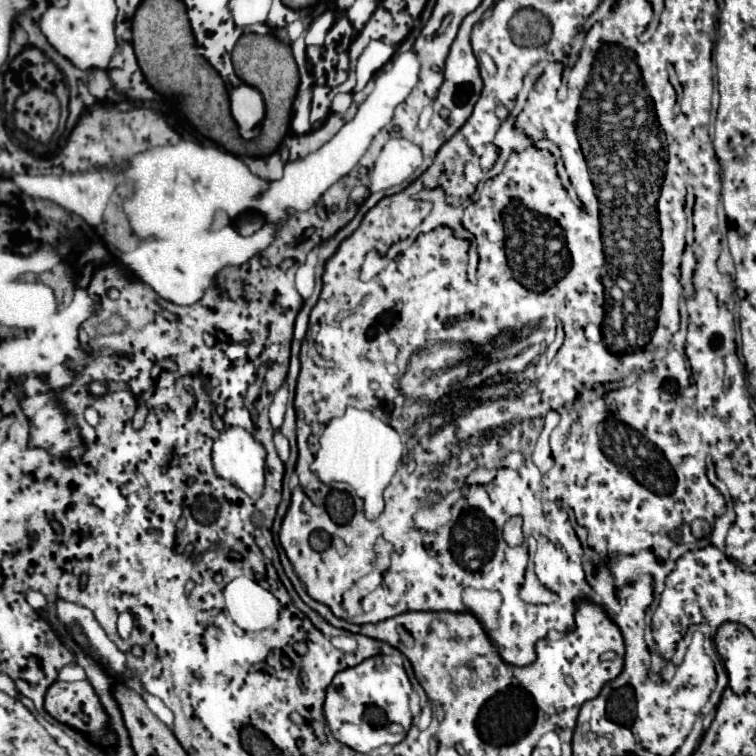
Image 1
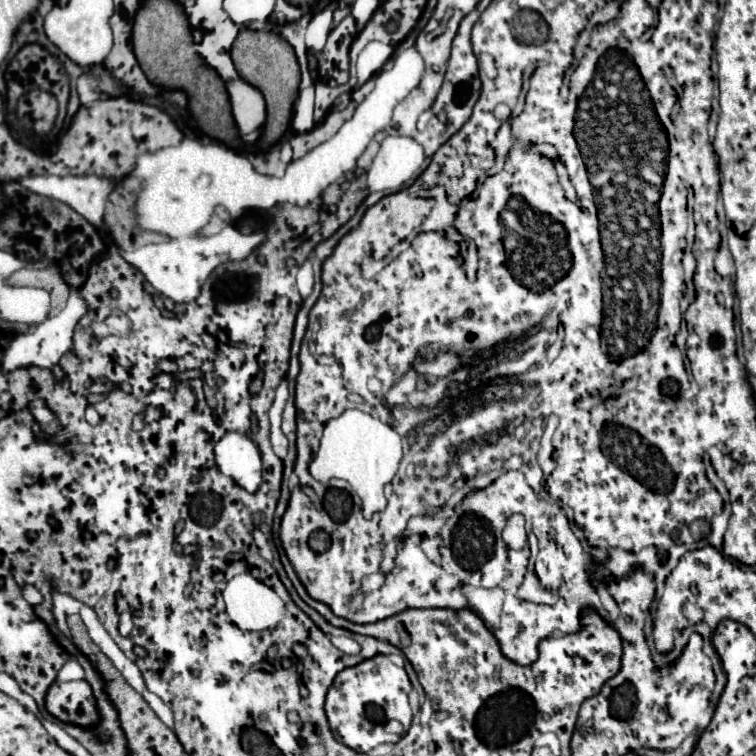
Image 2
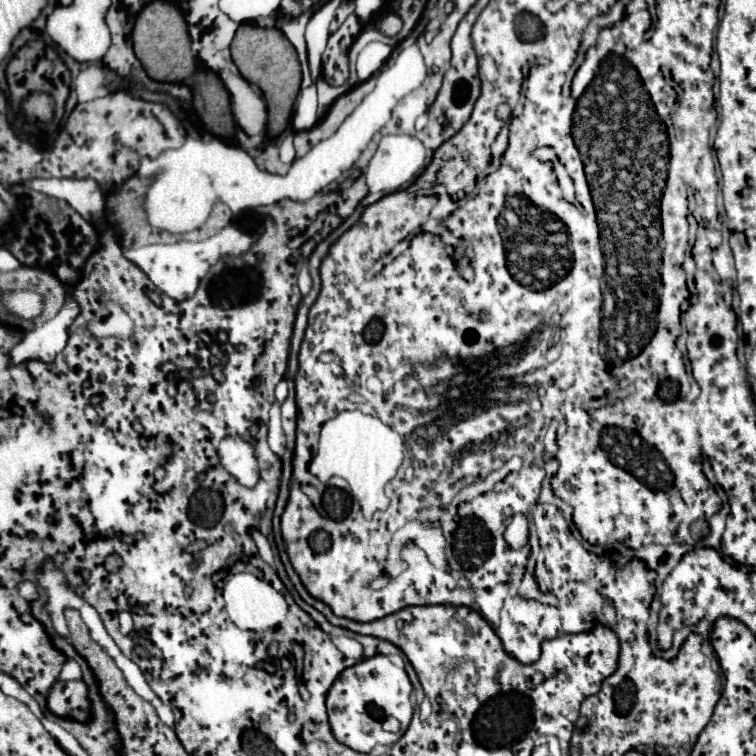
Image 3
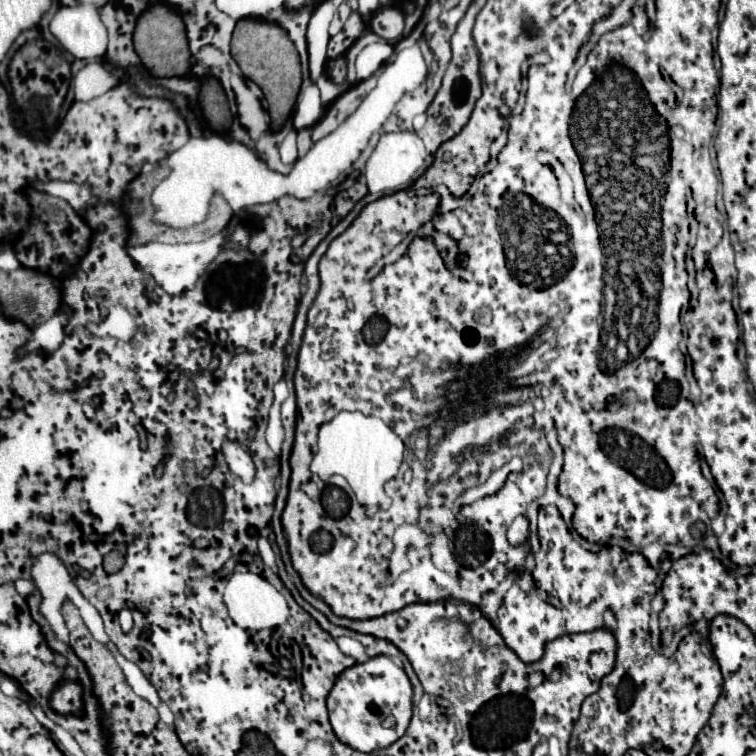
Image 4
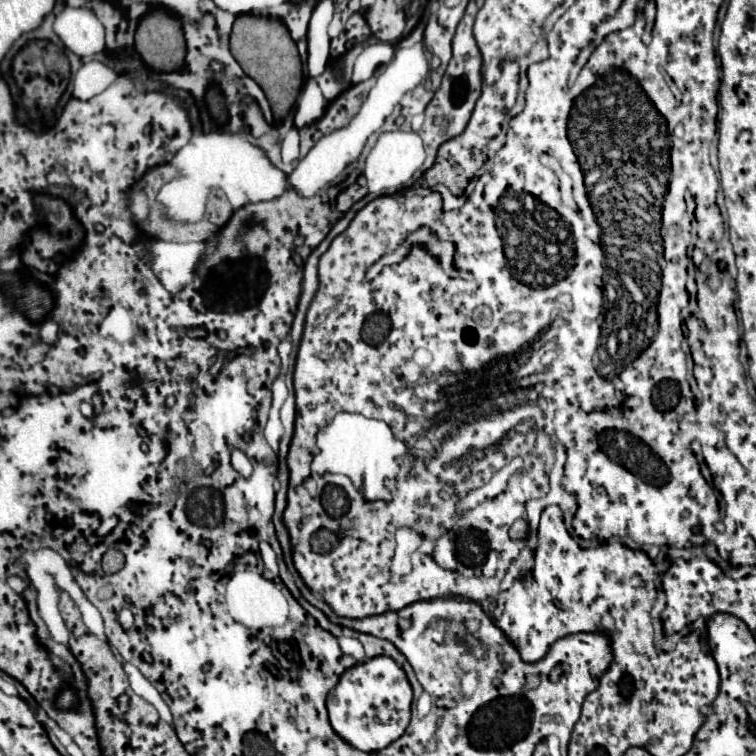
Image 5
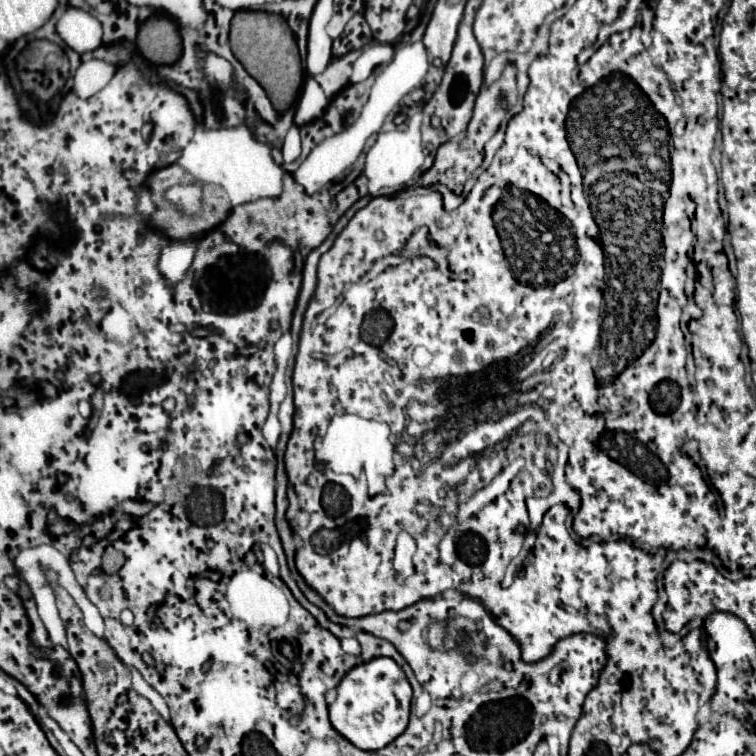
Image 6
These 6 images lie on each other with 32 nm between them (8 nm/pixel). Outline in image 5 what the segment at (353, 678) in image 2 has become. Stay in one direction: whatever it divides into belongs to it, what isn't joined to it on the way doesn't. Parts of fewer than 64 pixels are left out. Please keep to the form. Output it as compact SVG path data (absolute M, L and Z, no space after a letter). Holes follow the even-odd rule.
M376 656L366 662L360 662L346 670L340 682L334 688L334 700L328 702L328 714L332 728L354 748L362 752L376 752L386 748L396 738L400 738L410 722L410 704L412 704L412 686L404 674L404 670L388 656Z

